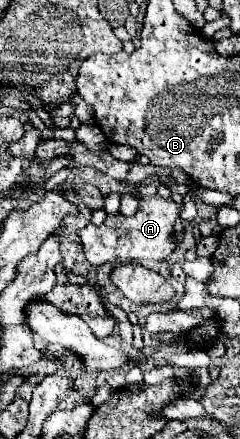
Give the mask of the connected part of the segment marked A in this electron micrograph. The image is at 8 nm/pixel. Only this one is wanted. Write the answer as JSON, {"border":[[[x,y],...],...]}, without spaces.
{"border":[[[155,195],[155,197],[141,197],[139,211],[133,217],[123,217],[115,213],[115,215],[109,215],[105,223],[99,227],[89,223],[85,229],[79,231],[85,261],[93,267],[101,267],[103,263],[109,263],[109,261],[129,263],[129,261],[145,261],[145,259],[153,259],[153,261],[167,259],[175,249],[171,235],[173,235],[173,225],[175,225],[175,219],[179,217],[179,211],[181,211],[179,203]]]}

